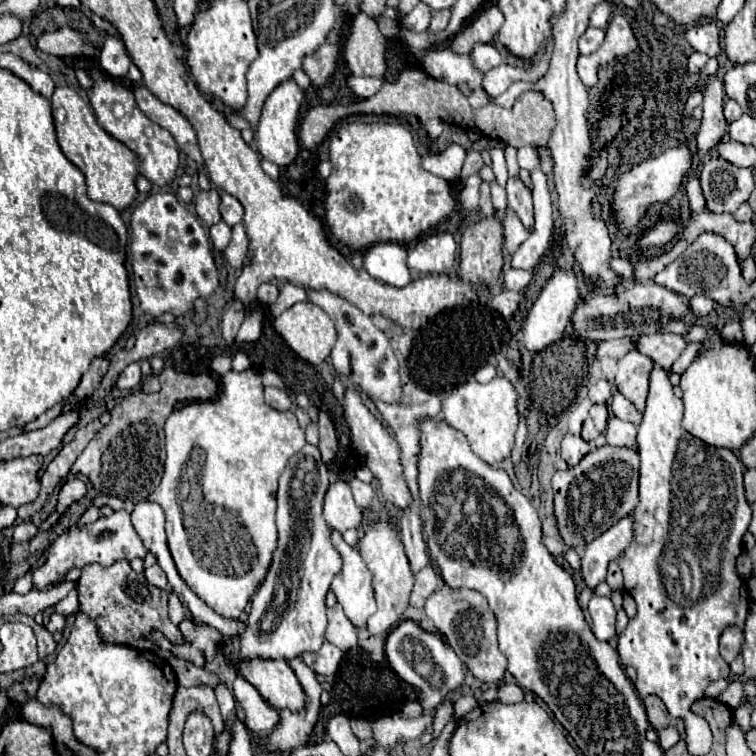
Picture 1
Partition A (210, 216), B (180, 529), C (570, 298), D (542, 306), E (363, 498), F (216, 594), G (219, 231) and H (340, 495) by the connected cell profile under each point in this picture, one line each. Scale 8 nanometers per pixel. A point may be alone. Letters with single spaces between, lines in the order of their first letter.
A
B F
C D
E
G
H

